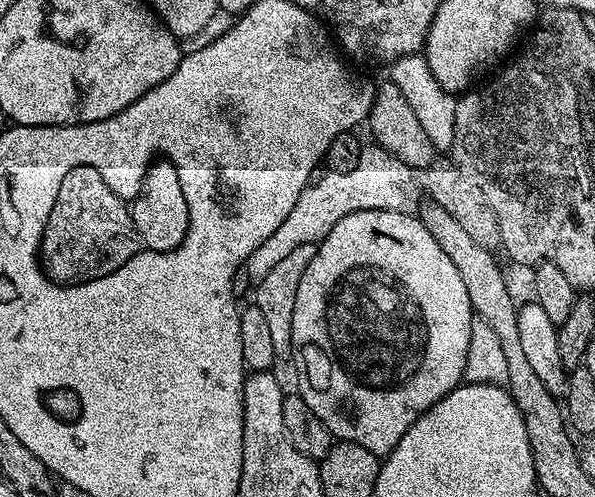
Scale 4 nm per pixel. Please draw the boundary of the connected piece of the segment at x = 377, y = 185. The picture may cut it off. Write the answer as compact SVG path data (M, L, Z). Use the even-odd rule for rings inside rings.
M377 143L367 144L363 148L356 167L339 173L326 171L323 174L322 178L319 176L317 179L311 180L306 189L300 191L300 199L296 199L296 205L288 209L288 217L284 219L284 223L280 223L280 227L276 227L276 231L272 231L272 235L268 235L268 239L264 239L264 243L260 243L260 247L256 247L256 251L252 251L252 255L244 266L244 273L251 277L251 282L256 283L260 279L264 279L264 275L268 275L268 271L272 271L272 267L276 267L276 263L280 263L280 259L284 259L284 255L288 255L296 247L301 245L317 246L318 242L323 241L328 235L328 231L332 231L332 227L336 223L340 223L340 219L344 219L344 215L356 211L372 211L373 209L414 213L419 208L420 187L416 180L415 170L406 166L399 157Z

